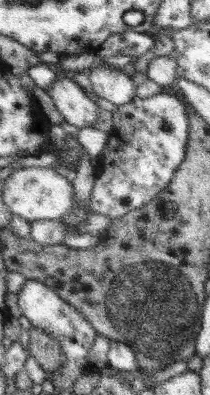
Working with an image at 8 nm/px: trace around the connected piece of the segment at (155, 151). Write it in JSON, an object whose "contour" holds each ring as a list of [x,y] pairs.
{"contour":[[[163,93],[136,98],[112,111],[113,127],[107,145],[95,167],[95,182],[89,207],[111,220],[147,206],[170,183],[175,170],[185,159],[189,120],[186,106],[175,96]]]}

